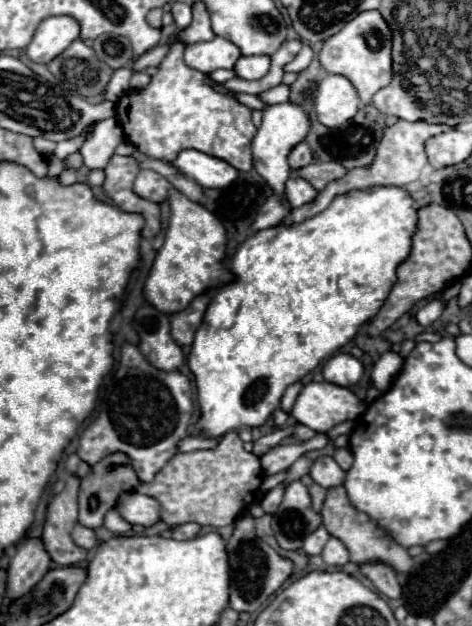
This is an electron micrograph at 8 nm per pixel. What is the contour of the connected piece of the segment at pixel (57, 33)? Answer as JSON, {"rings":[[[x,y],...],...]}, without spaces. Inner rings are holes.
{"rings":[[[49,16],[39,24],[25,52],[33,62],[47,64],[59,56],[73,40],[77,40],[79,32],[81,24],[77,24],[73,16]]]}

